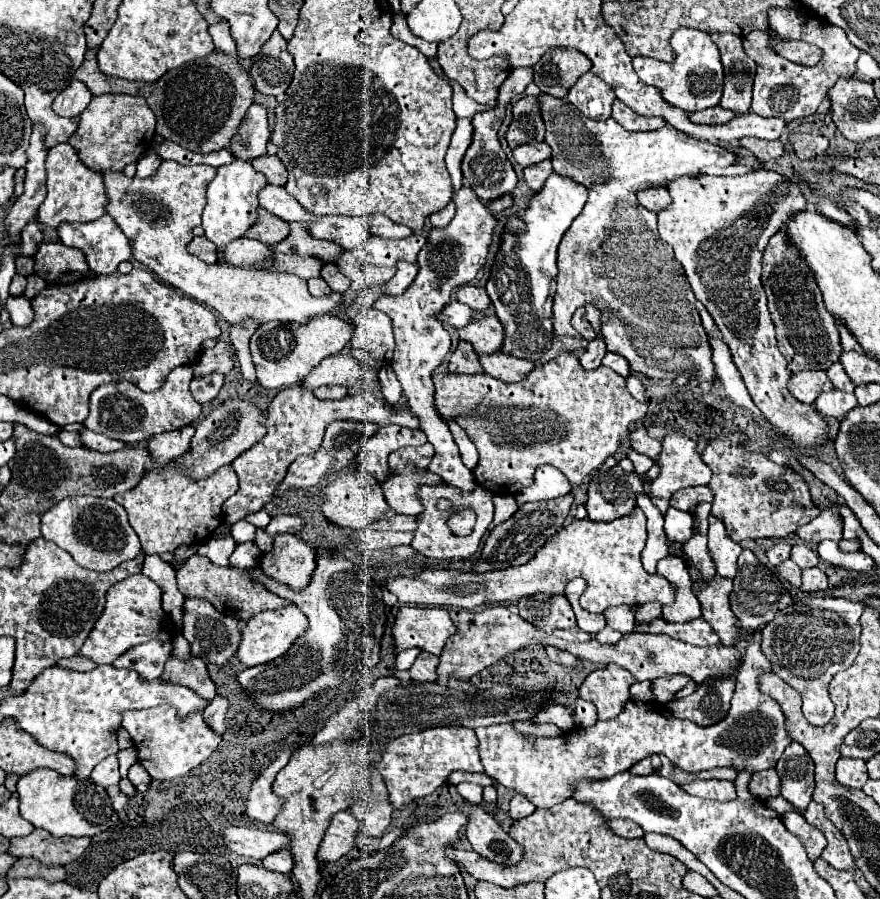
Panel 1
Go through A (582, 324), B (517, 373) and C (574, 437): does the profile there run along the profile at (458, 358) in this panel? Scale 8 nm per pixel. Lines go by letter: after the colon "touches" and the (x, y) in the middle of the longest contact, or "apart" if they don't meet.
A: apart
B: touches (480, 363)
C: touches (465, 373)

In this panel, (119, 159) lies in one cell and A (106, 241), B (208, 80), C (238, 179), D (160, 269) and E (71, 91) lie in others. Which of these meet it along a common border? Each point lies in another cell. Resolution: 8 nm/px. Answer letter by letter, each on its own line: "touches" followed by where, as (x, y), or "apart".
A: apart
B: touches (134, 95)
C: apart
D: touches (111, 169)
E: touches (85, 107)

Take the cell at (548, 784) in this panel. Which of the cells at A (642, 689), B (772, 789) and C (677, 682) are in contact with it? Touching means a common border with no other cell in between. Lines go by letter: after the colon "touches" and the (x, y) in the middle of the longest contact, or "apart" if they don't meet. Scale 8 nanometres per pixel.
A: touches (642, 700)
B: touches (765, 769)
C: touches (659, 702)

